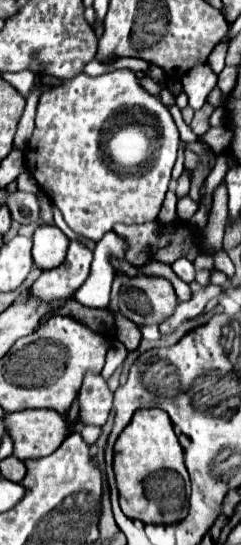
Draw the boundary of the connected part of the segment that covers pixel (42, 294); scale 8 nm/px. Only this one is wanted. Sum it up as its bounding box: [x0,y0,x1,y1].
[29,240,93,302]

